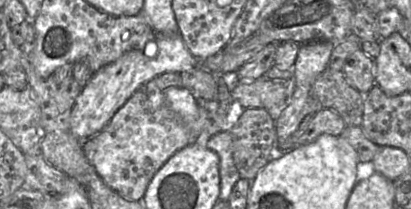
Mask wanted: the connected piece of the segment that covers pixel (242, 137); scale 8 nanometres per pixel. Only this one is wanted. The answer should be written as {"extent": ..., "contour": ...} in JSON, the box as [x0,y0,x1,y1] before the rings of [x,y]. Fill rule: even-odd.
{"extent":[230,108,280,180],"contour":[[[244,108],[230,132],[233,159],[241,178],[254,180],[264,166],[280,155],[276,121],[264,108]]]}

